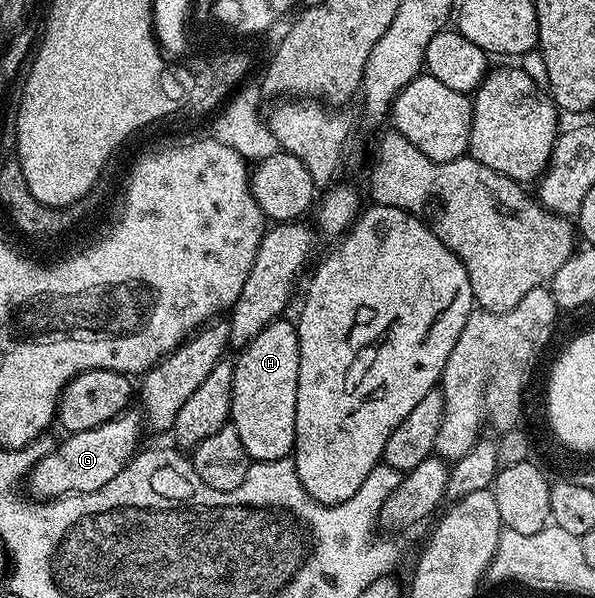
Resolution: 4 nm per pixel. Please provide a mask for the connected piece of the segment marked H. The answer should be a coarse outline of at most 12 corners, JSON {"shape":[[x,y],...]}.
{"shape":[[288,317],[239,348],[230,425],[249,459],[296,445],[300,342]]}

